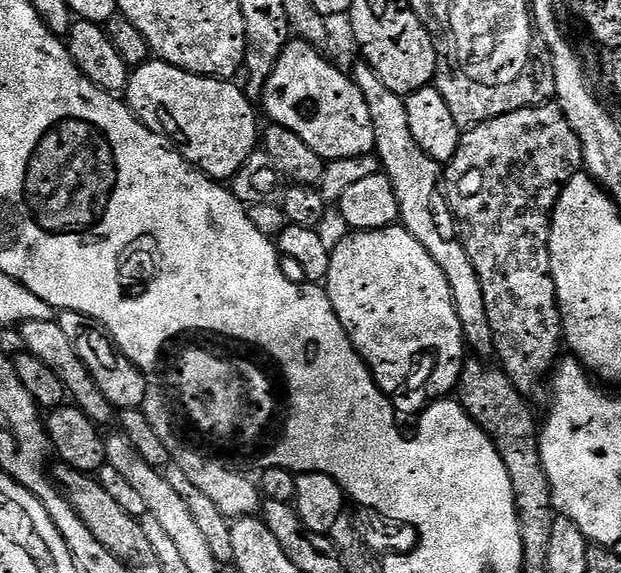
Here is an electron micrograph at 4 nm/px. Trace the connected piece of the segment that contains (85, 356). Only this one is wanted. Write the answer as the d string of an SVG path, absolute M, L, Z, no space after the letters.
M69 309L59 314L58 320L62 331L70 339L70 343L74 343L74 349L78 351L82 363L86 363L88 373L98 383L98 389L111 402L113 410L141 408L148 394L150 382L143 371L116 346L107 329L99 325L93 317L87 317L78 311Z

